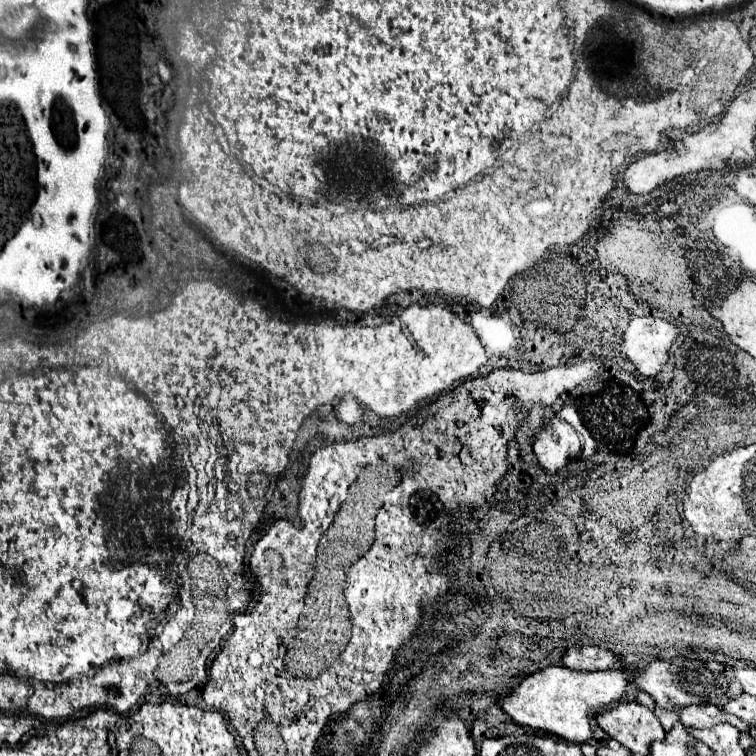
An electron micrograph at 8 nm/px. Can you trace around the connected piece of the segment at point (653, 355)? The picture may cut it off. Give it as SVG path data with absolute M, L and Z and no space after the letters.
M634 317L624 335L626 359L632 361L644 379L656 377L660 367L668 361L668 349L678 335L678 327L660 317Z

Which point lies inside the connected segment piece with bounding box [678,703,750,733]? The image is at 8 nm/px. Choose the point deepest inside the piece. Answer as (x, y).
(706, 715)

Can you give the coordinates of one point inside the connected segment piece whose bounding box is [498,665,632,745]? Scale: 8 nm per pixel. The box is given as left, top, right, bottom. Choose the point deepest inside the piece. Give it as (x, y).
(558, 700)

